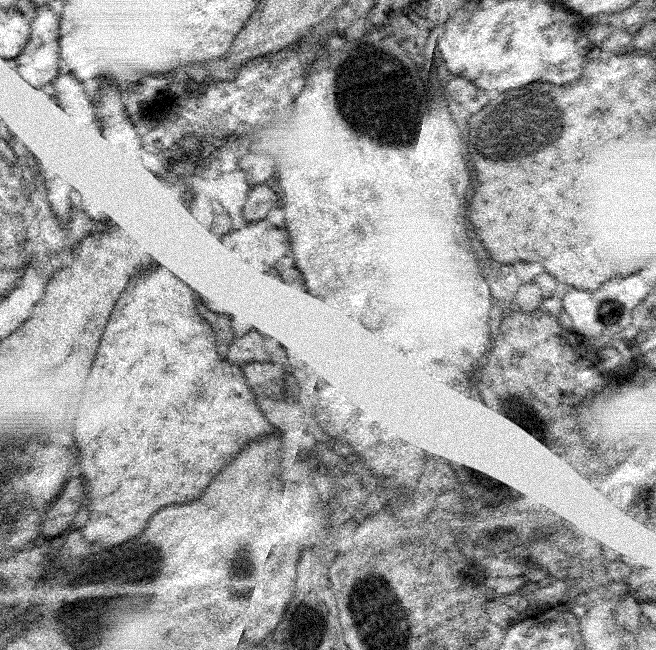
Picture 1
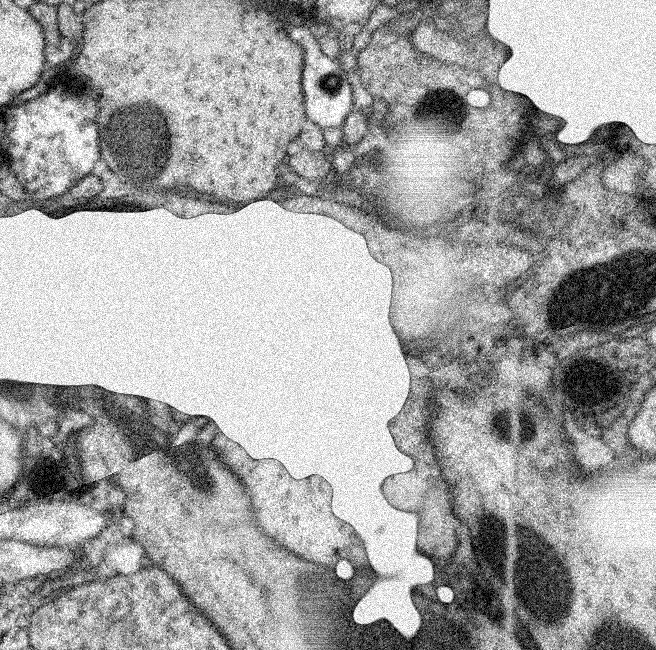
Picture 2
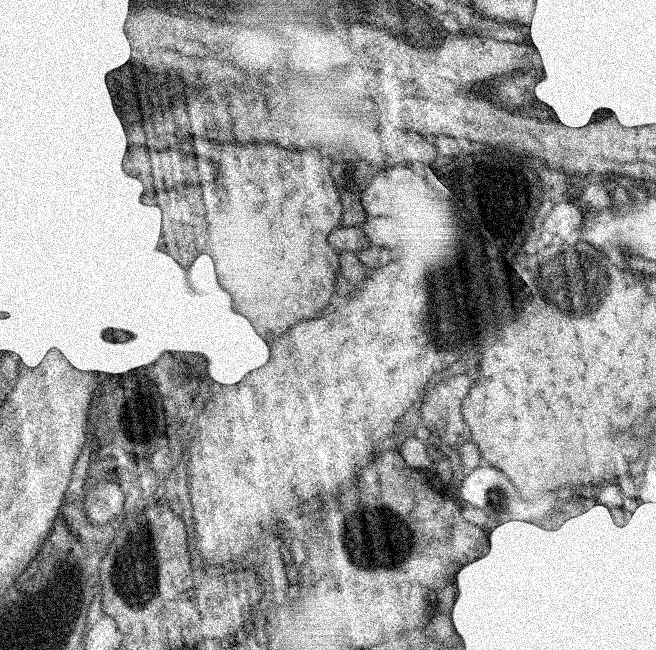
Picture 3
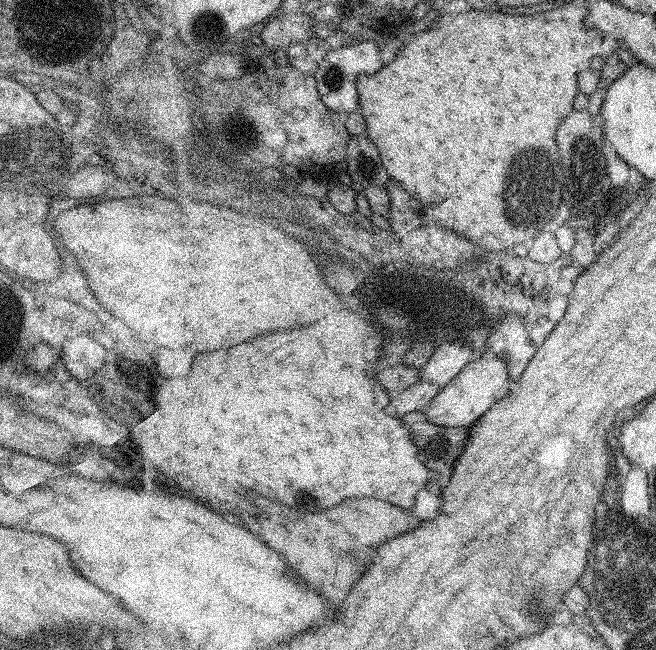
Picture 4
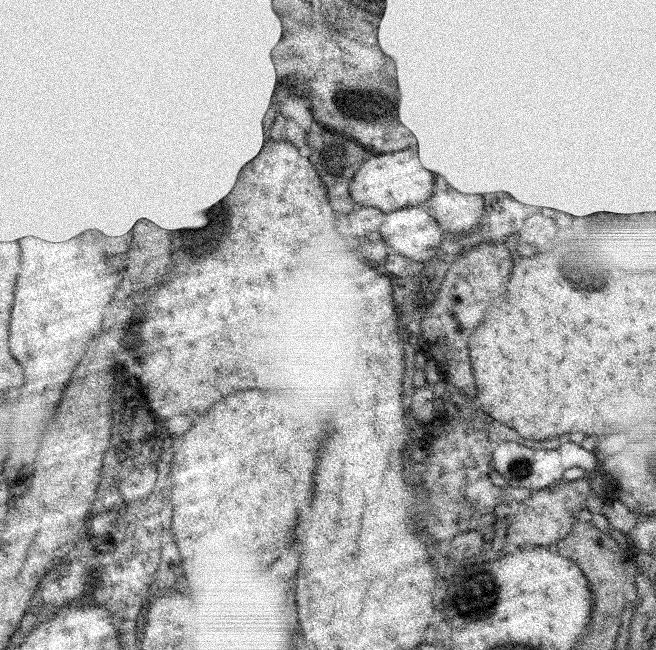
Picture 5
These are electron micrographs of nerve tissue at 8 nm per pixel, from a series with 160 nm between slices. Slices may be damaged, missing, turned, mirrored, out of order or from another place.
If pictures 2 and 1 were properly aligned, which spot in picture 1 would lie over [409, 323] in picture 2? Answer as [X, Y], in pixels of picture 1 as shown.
[349, 457]

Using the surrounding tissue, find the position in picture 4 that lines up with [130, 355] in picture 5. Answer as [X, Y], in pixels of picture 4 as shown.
[153, 468]

